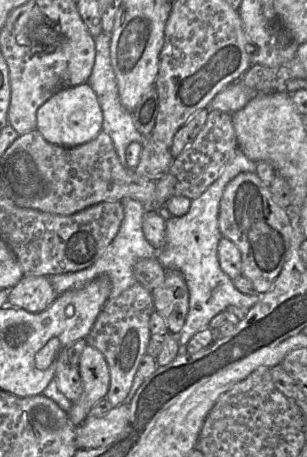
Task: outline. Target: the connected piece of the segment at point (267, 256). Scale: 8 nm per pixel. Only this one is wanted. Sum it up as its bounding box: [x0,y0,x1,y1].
[219,172,291,294]

